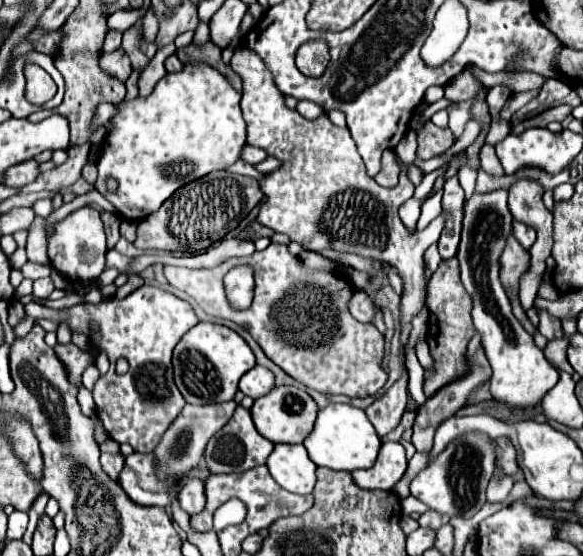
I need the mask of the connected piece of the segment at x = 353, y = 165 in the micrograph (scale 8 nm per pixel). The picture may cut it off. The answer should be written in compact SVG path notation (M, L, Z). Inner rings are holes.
M238 47L230 65L242 79L240 107L248 125L246 143L264 149L270 157L276 157L282 163L260 181L264 203L256 217L258 223L276 233L288 235L290 241L300 243L308 251L334 249L394 265L402 277L400 351L402 361L406 361L412 319L422 309L426 297L424 251L440 239L448 213L443 211L424 231L408 233L398 217L398 207L408 201L414 191L405 170L401 170L399 183L394 189L380 187L366 175L364 161L346 127L336 127L326 113L310 121L298 111L288 109L284 105L284 95L278 93L272 77L268 75L270 71L250 49Z

